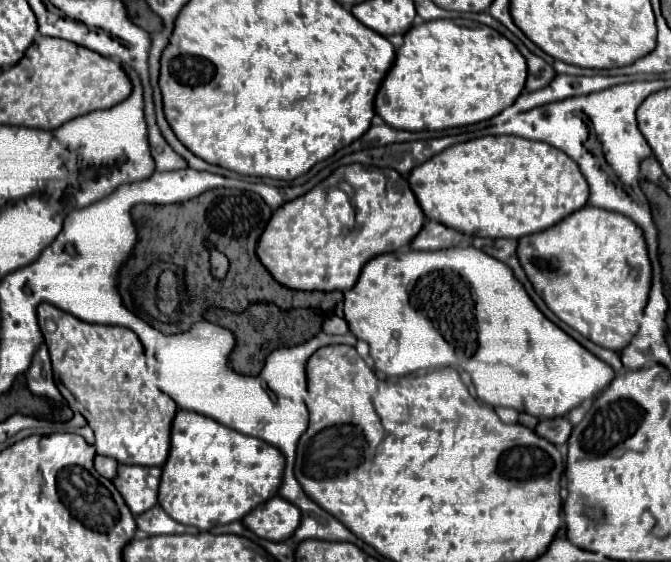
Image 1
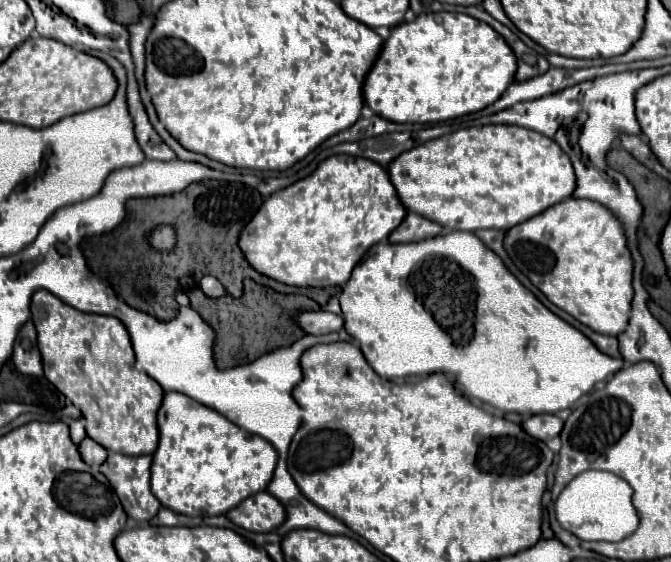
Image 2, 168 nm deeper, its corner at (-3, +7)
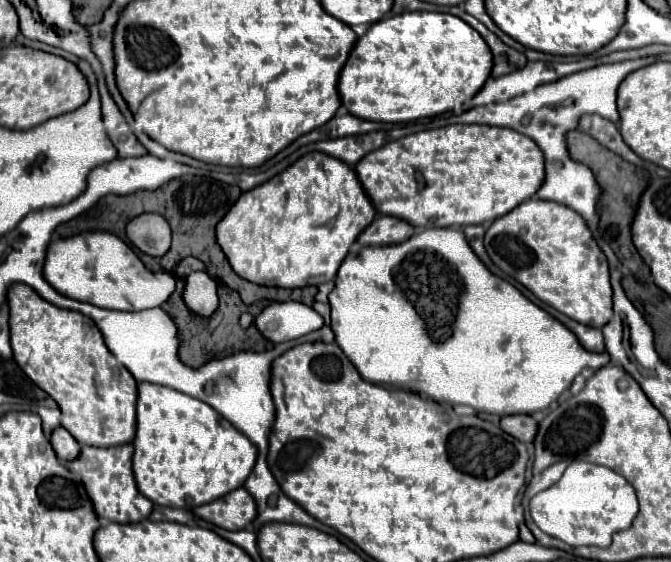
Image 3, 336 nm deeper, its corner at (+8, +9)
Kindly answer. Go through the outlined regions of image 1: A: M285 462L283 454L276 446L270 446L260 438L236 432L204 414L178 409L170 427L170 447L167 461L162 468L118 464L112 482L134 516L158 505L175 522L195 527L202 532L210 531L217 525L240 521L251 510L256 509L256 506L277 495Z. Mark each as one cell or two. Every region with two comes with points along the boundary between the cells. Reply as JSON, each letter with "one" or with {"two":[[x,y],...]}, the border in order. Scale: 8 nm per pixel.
{"A":{"two":[[162,468],[156,496],[158,504]]}}

